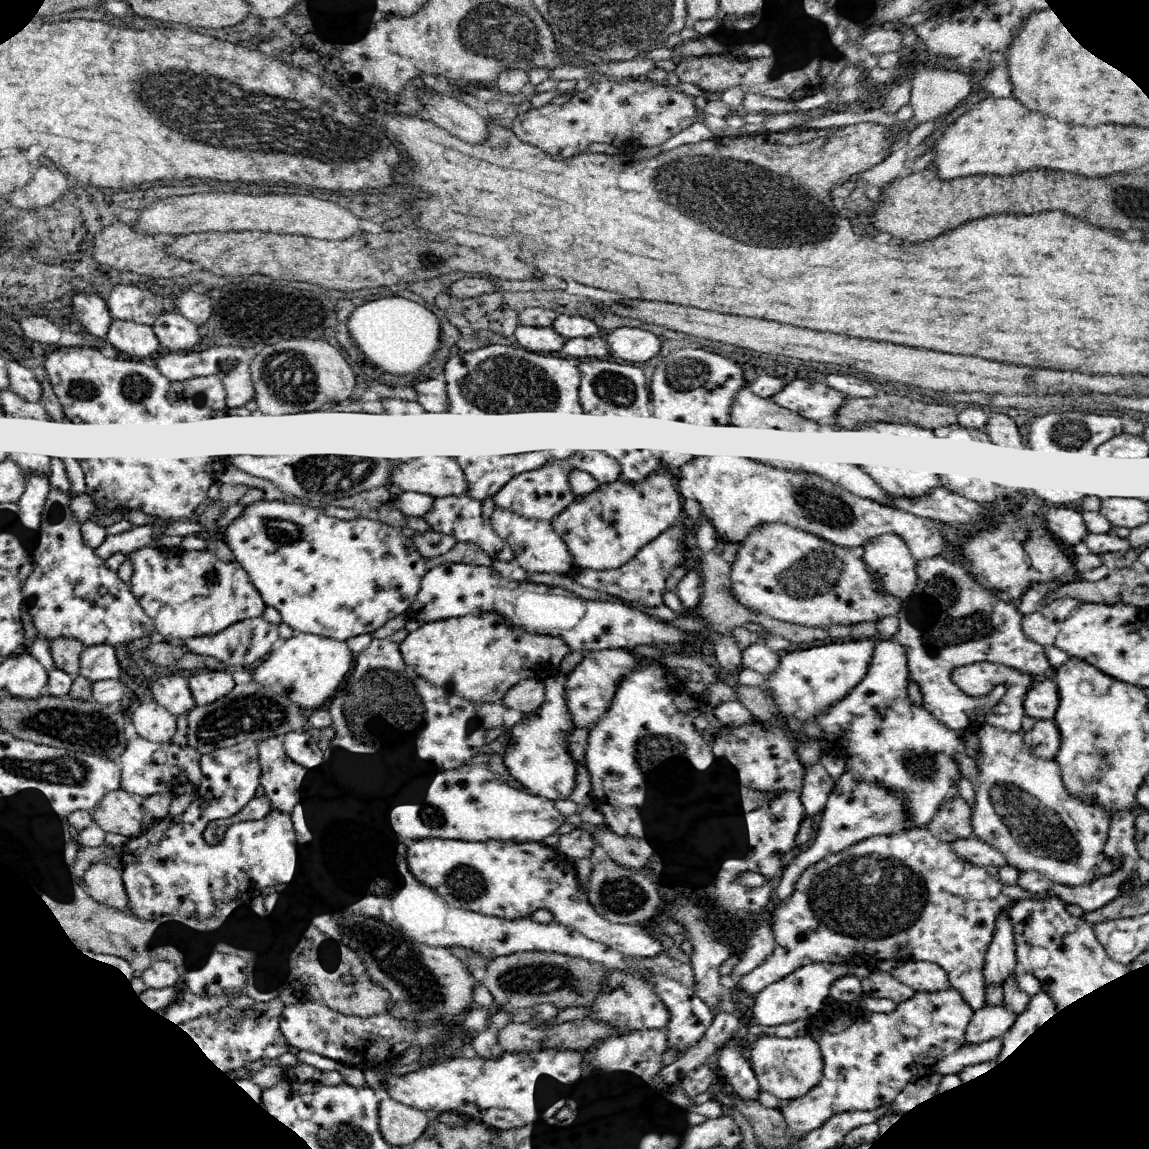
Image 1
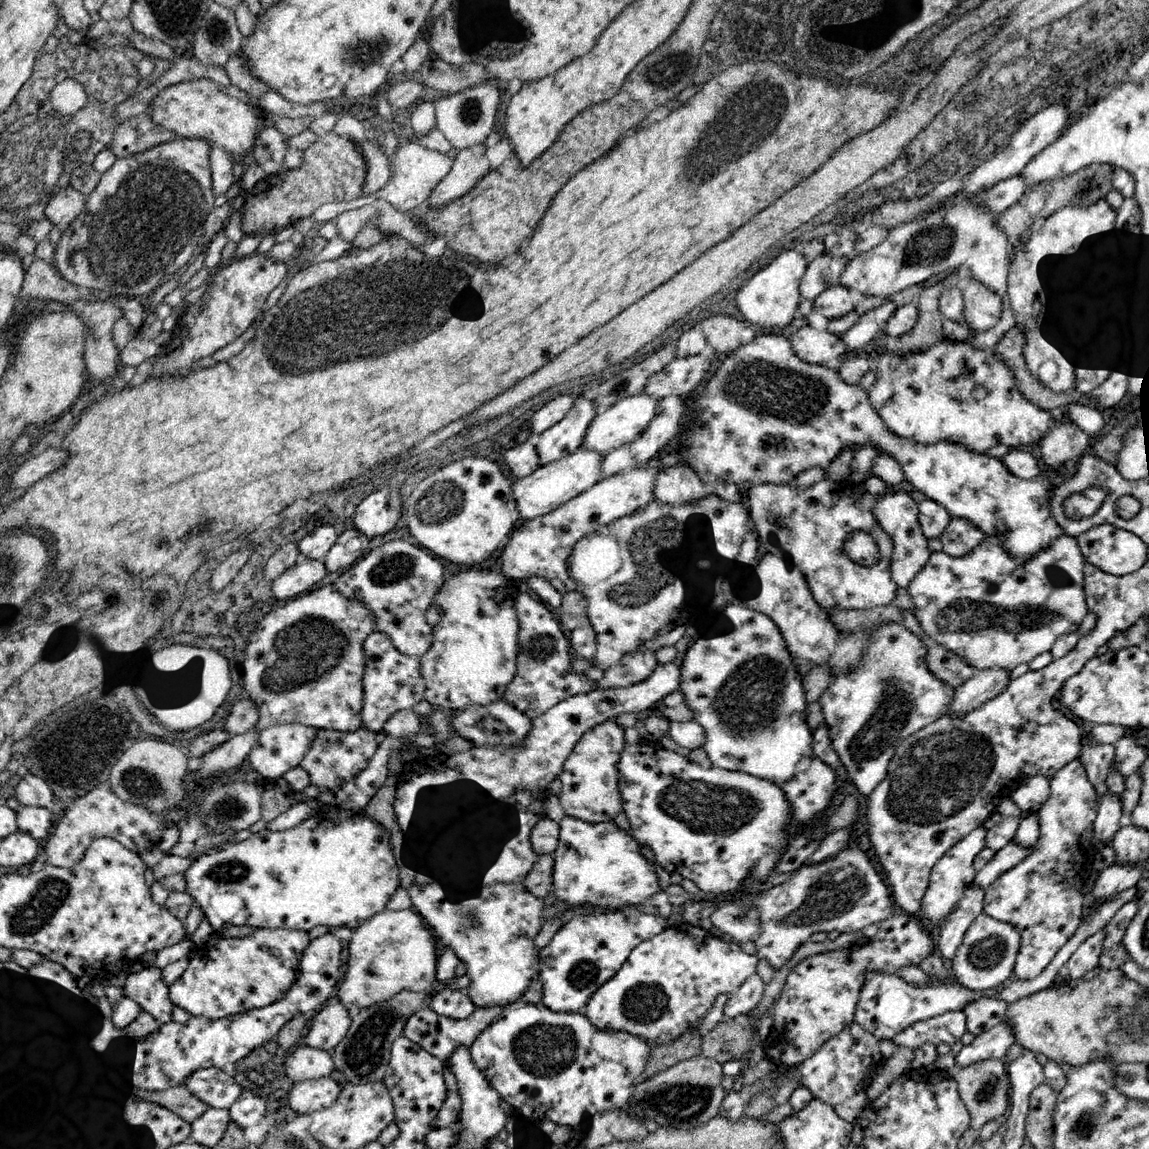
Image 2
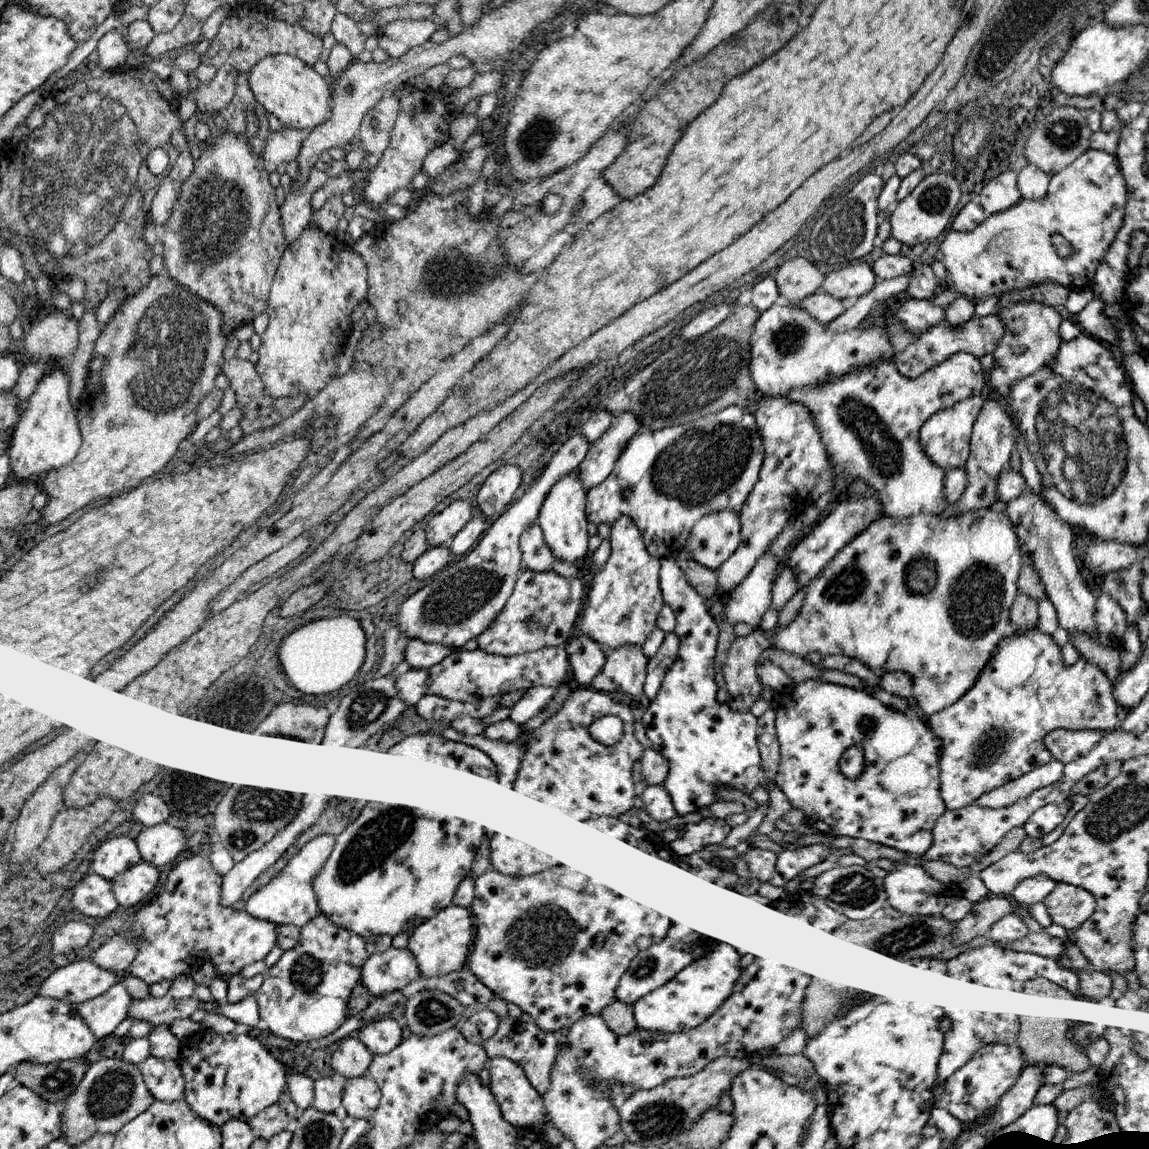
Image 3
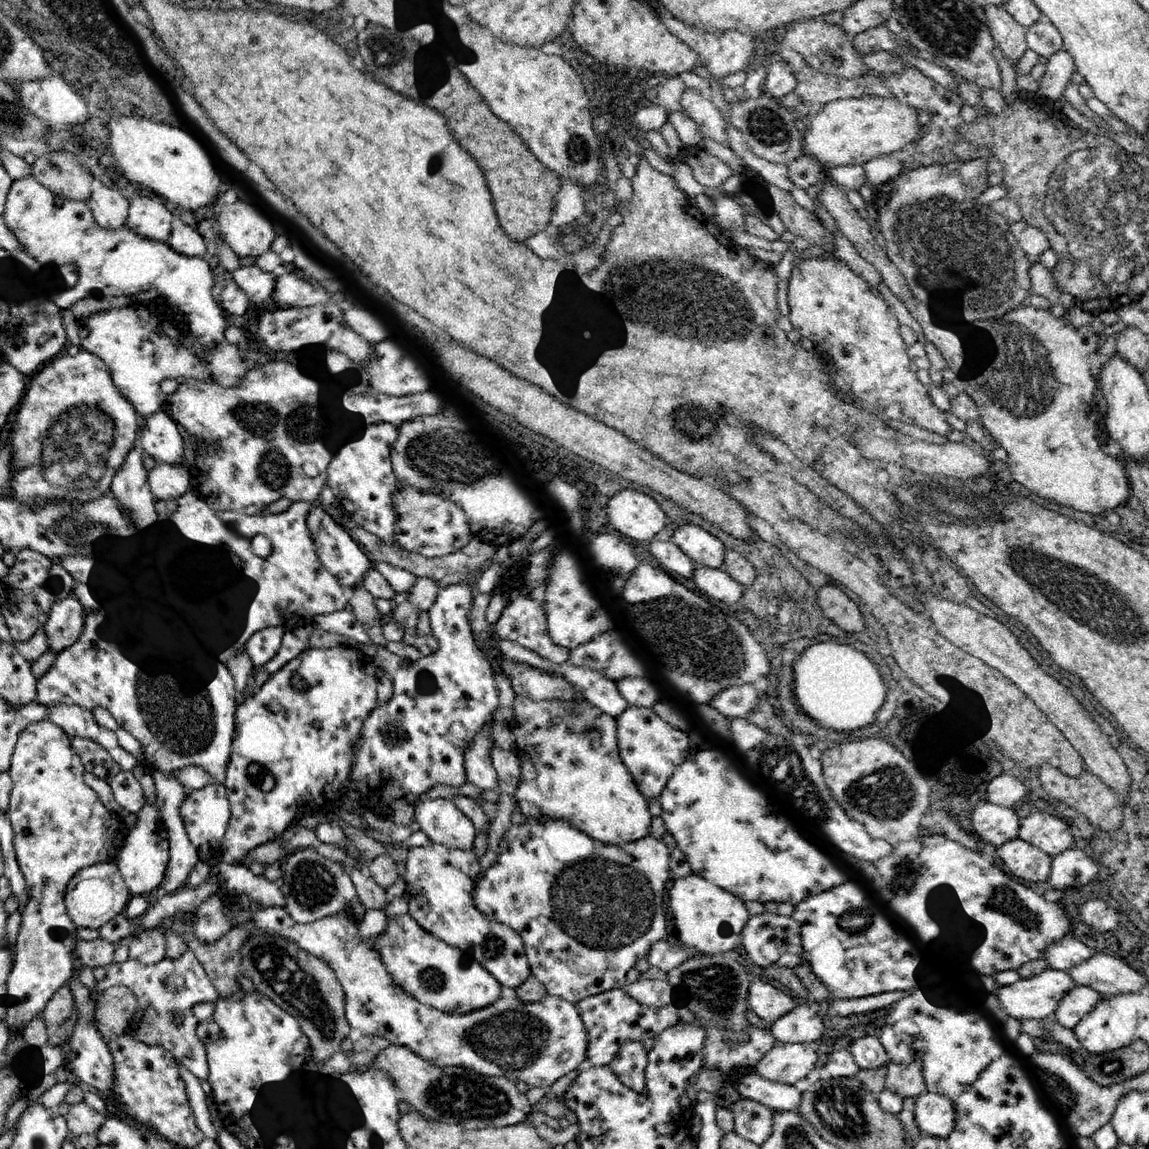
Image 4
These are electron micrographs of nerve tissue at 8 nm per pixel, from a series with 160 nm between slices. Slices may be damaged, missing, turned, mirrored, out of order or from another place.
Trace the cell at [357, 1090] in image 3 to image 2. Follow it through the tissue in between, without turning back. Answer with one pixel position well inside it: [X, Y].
[312, 1095]

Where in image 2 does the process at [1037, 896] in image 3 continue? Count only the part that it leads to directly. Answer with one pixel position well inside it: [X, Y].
[952, 873]

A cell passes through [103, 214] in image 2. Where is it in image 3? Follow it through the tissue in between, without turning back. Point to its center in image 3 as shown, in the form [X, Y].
[224, 236]

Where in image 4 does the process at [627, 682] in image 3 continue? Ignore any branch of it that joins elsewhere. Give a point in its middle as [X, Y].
[523, 621]

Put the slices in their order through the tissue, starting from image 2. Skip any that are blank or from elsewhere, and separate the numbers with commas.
2, 1, 4, 3

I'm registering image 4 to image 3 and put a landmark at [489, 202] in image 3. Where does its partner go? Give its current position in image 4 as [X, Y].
[635, 232]

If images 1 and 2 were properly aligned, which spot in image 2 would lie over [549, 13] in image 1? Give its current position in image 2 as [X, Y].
[97, 286]

